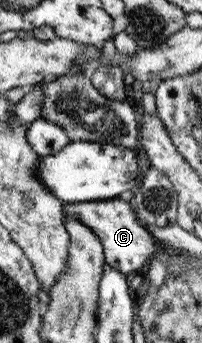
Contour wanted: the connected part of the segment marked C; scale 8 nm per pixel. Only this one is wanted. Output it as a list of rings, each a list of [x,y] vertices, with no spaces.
[[[117,197],[99,201],[68,203],[63,204],[62,207],[63,220],[65,217],[69,217],[69,219],[73,217],[93,231],[101,243],[104,263],[119,273],[124,275],[137,273],[145,261],[149,260],[151,253],[167,252],[168,246],[155,243],[150,235],[151,231],[148,231],[137,221],[137,215],[133,213],[131,202]]]

